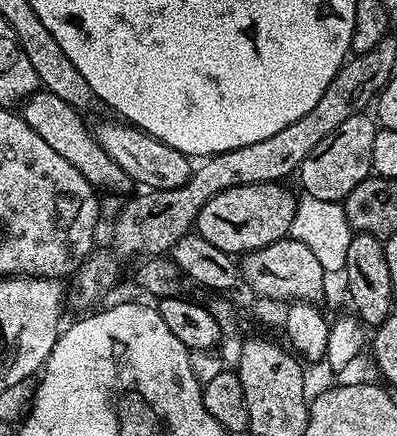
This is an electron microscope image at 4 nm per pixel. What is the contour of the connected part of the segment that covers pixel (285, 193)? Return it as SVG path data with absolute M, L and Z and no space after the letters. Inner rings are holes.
M281 182L244 185L216 193L200 209L196 220L196 234L204 237L216 249L224 249L228 254L241 257L247 251L258 251L290 235L293 215L298 199Z

